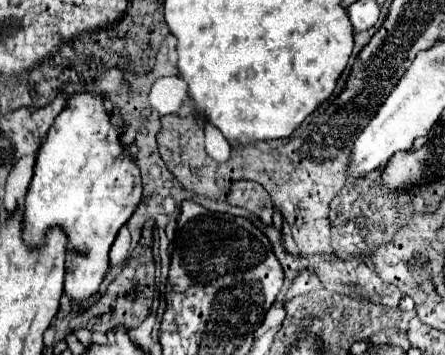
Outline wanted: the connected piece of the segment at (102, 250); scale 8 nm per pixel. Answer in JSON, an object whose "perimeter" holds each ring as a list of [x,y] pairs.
{"perimeter":[[[89,93],[73,95],[61,115],[55,119],[43,147],[37,153],[35,175],[29,185],[29,195],[25,197],[23,241],[29,247],[41,247],[45,243],[47,231],[53,227],[59,227],[67,235],[67,249],[73,264],[65,275],[64,294],[75,303],[81,303],[97,293],[109,267],[109,247],[115,241],[117,231],[129,221],[141,199],[139,169],[127,155],[123,155],[119,135],[121,129],[109,123],[109,113],[105,111],[101,97]]]}

